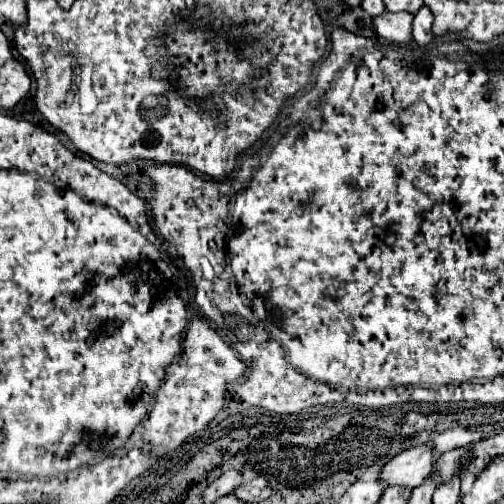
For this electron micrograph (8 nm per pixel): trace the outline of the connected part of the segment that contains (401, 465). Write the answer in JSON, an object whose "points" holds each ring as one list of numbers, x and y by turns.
{"points":[[431,444,409,448,393,456,379,472,379,478,389,486,415,488,423,484,433,472,433,450]]}

